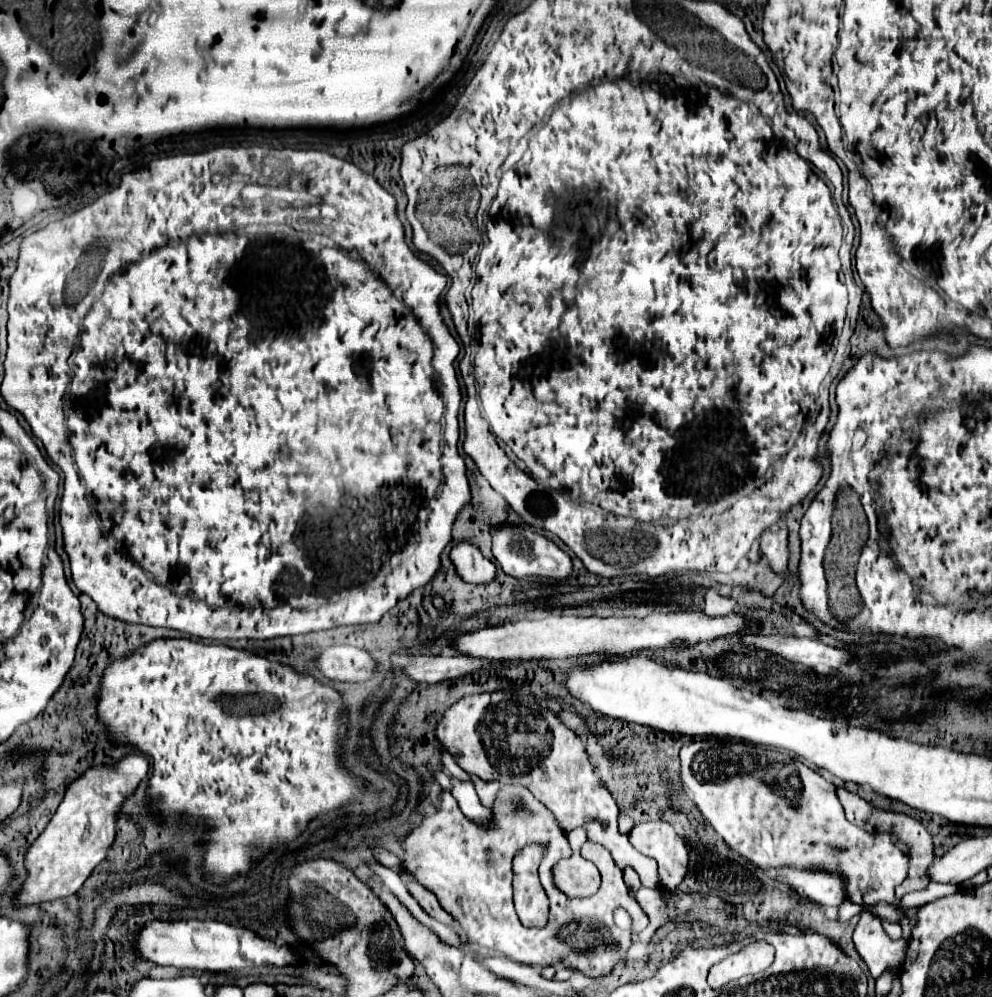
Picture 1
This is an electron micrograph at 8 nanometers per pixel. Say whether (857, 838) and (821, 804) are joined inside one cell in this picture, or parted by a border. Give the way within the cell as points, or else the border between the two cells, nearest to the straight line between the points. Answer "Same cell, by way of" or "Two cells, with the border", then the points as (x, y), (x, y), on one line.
Same cell, by way of (840, 821)

